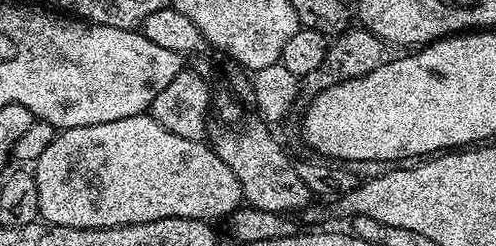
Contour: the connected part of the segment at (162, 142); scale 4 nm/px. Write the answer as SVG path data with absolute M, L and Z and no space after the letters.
M148 112L139 115L131 115L127 119L115 119L115 123L95 123L91 127L75 127L74 129L60 130L54 136L51 147L39 155L35 163L35 176L39 187L39 217L40 220L49 221L52 225L59 227L119 227L131 223L151 223L151 219L171 219L172 217L190 217L191 219L203 219L213 221L224 219L230 213L234 213L242 204L241 184L235 179L235 171L219 159L219 155L204 140L192 141L182 139L180 135L171 135L154 119Z

